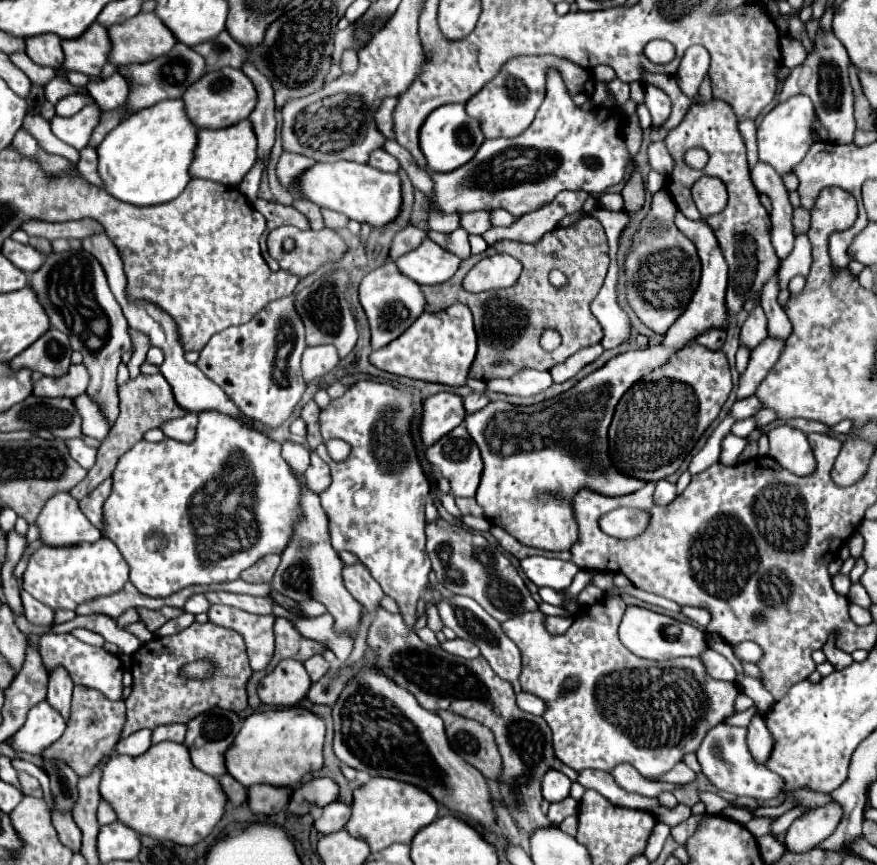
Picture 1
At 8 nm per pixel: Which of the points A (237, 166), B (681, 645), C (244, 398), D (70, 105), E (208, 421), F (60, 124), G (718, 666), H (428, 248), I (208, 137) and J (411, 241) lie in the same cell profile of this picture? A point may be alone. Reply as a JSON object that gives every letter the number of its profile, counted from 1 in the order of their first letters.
{"A":1,"B":2,"C":3,"D":4,"E":5,"F":6,"G":7,"H":8,"I":1,"J":9}

